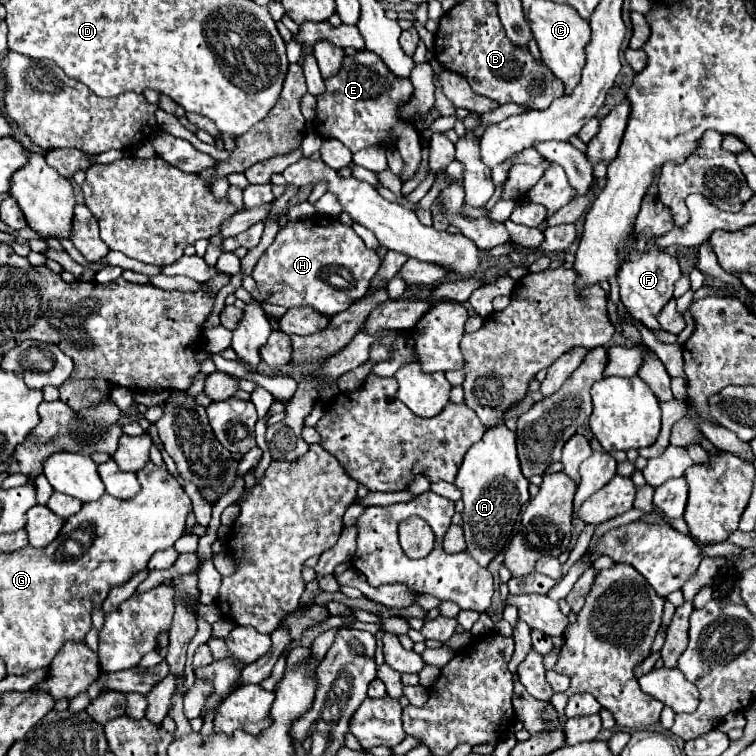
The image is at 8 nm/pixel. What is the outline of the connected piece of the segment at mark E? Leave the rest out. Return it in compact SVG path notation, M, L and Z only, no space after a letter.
M360 50L354 56L346 56L342 60L342 68L336 76L330 76L324 80L326 92L316 96L316 134L326 138L340 140L350 152L358 152L366 146L374 146L384 142L384 138L394 140L394 148L402 152L404 168L400 172L400 178L406 182L414 178L418 172L422 157L420 136L414 130L414 126L408 122L402 122L400 118L400 106L410 100L412 84L410 80L398 80L396 76L390 76L390 70L374 56L370 50Z

